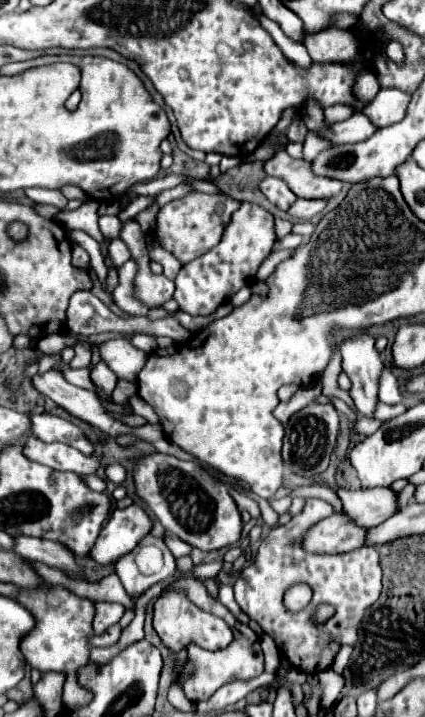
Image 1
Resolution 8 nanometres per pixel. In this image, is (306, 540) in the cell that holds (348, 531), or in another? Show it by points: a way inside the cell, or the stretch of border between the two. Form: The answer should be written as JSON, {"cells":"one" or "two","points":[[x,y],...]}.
{"cells":"one","points":[[327,538]]}

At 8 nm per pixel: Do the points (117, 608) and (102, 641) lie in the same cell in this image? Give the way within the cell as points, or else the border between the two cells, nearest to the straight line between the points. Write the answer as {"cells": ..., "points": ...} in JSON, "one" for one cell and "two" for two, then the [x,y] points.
{"cells":"two","points":[[94,634],[97,636],[103,635],[111,626],[119,623]]}

